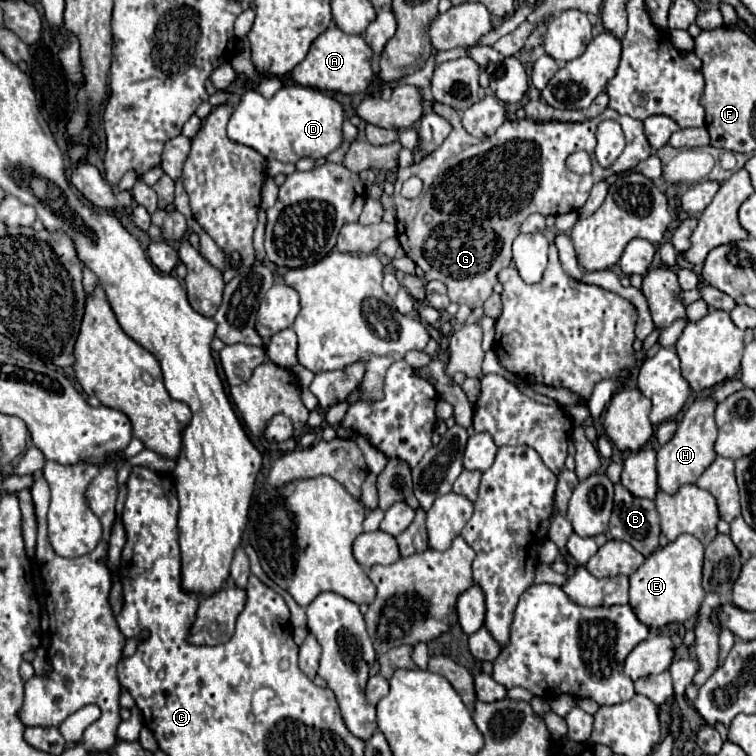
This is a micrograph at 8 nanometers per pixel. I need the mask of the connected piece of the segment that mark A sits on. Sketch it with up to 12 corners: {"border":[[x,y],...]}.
{"border":[[328,27],[296,85],[362,93],[372,83],[372,49],[360,35]]}

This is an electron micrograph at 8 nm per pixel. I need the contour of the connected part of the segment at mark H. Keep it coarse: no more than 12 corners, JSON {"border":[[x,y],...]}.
{"border":[[698,397],[658,451],[658,485],[676,493],[716,457],[716,401]]}

